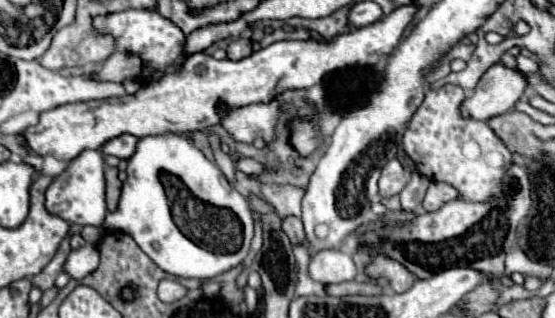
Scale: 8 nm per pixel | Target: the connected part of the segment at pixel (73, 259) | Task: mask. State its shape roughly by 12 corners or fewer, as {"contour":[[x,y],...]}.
{"contour":[[98,247],[70,251],[64,271],[84,279],[98,267]]}

